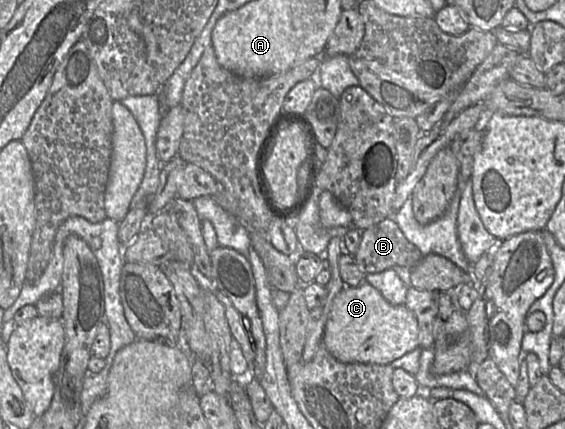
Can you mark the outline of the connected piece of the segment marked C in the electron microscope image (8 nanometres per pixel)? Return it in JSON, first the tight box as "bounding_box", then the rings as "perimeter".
{"bounding_box":[322,281,419,365],"perimeter":[[[364,281],[356,287],[345,286],[337,294],[324,327],[322,343],[333,357],[343,363],[389,365],[419,347],[418,321],[404,304],[390,304],[375,287]]]}

